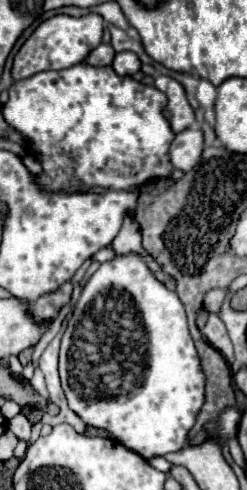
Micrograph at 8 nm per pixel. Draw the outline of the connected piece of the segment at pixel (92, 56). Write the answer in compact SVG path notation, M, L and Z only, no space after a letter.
M100 44L100 46L96 46L96 48L88 54L88 58L86 58L84 62L90 64L90 66L110 66L114 54L116 54L116 52L112 50L112 46Z

